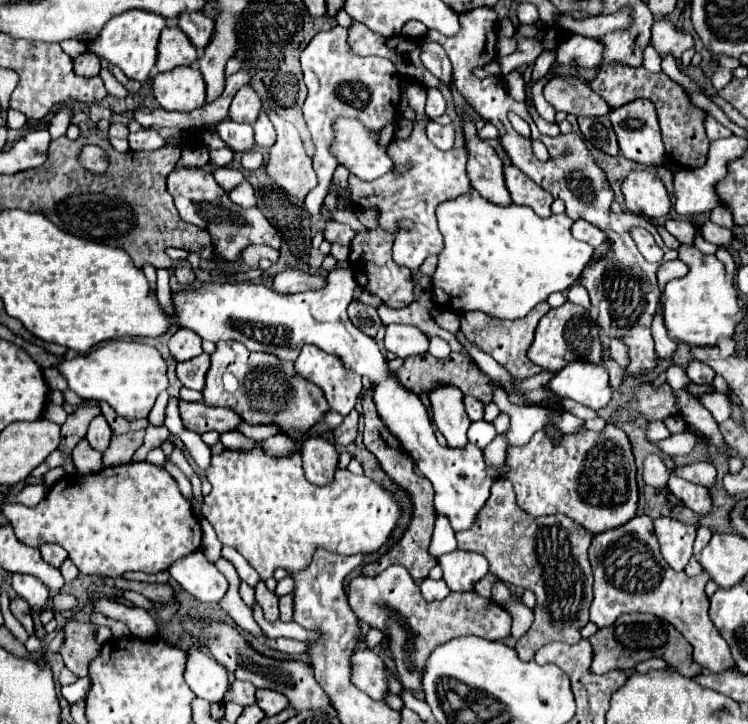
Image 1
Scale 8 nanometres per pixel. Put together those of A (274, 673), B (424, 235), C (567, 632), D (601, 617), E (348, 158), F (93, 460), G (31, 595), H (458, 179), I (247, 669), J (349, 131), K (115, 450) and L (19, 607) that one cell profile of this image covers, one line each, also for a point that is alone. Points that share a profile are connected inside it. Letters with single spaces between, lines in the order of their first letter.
A I
B H
C
D
E J
F
G
K
L

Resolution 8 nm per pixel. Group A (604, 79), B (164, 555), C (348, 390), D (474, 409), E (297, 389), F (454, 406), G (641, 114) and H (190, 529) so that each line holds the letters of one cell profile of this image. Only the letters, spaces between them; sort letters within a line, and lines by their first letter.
A
B H
C
D
E
F
G

